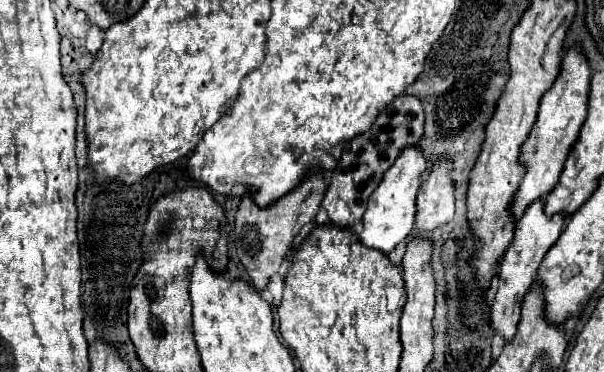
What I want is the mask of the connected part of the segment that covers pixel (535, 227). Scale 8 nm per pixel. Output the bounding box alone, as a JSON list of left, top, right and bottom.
[489,200,565,344]

